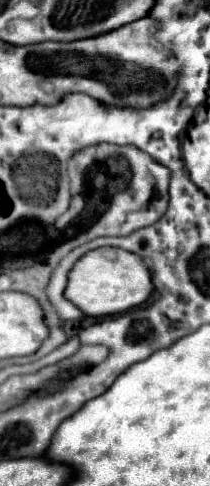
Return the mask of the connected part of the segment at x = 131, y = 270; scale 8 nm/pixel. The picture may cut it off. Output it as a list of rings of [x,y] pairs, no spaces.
[[[97,248],[89,250],[73,264],[63,296],[67,296],[67,300],[87,316],[109,316],[143,304],[151,290],[153,284],[149,276],[149,264],[145,260],[121,248]]]

